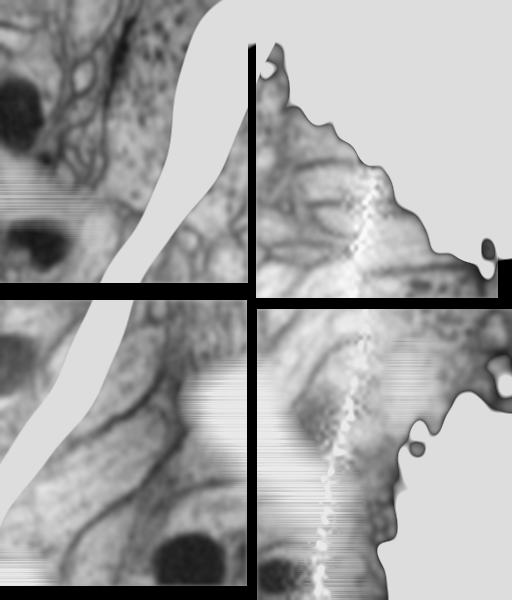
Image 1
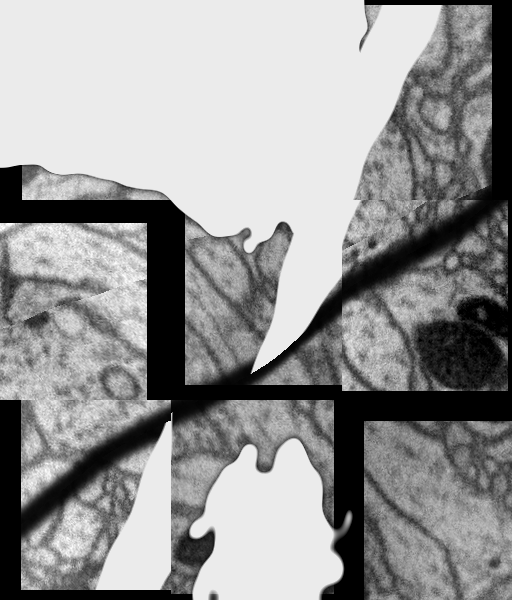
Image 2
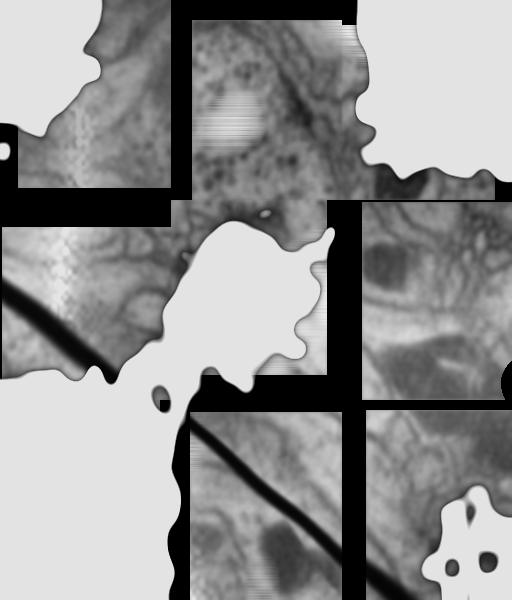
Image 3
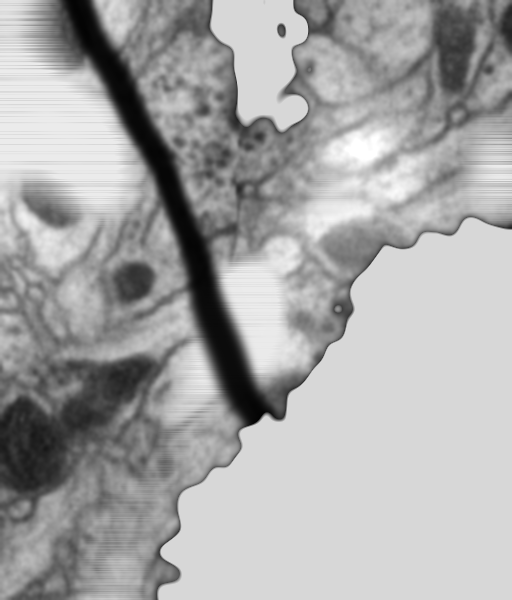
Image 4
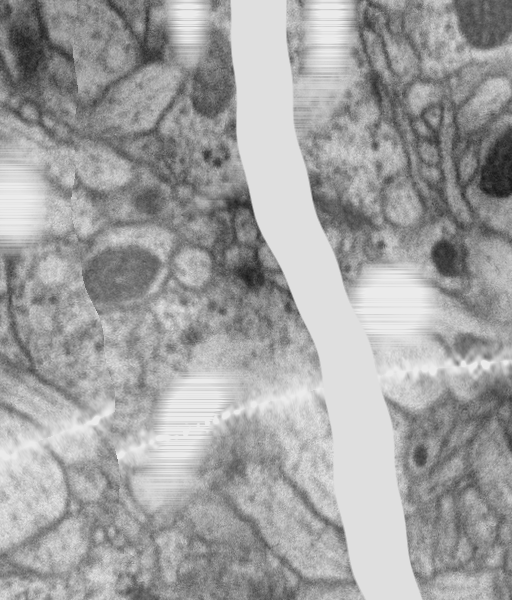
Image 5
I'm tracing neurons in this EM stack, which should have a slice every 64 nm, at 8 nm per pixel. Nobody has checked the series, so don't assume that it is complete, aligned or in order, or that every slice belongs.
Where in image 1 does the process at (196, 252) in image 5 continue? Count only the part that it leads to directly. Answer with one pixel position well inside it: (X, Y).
(270, 285)

